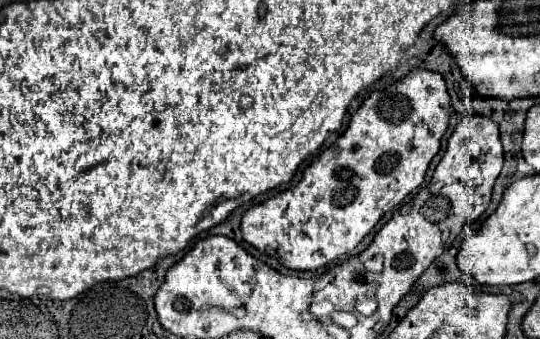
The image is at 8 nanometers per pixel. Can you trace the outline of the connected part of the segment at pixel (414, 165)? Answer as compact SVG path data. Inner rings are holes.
M426 69L410 71L402 81L388 89L370 93L362 107L352 115L344 135L340 135L334 147L314 159L298 185L244 213L240 225L244 241L270 257L276 257L282 265L294 271L314 271L350 253L374 229L386 211L392 211L424 183L428 165L440 151L442 135L448 129L450 107L452 101L444 77Z

